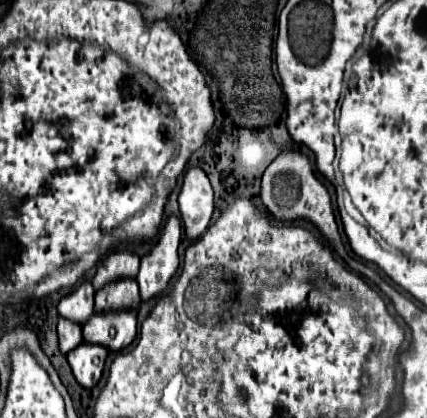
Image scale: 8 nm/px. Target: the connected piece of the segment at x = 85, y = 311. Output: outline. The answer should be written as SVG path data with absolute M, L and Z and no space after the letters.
M83 282L79 288L75 288L71 294L63 296L57 310L61 318L67 318L71 322L87 322L87 318L93 314L93 286L91 282Z

